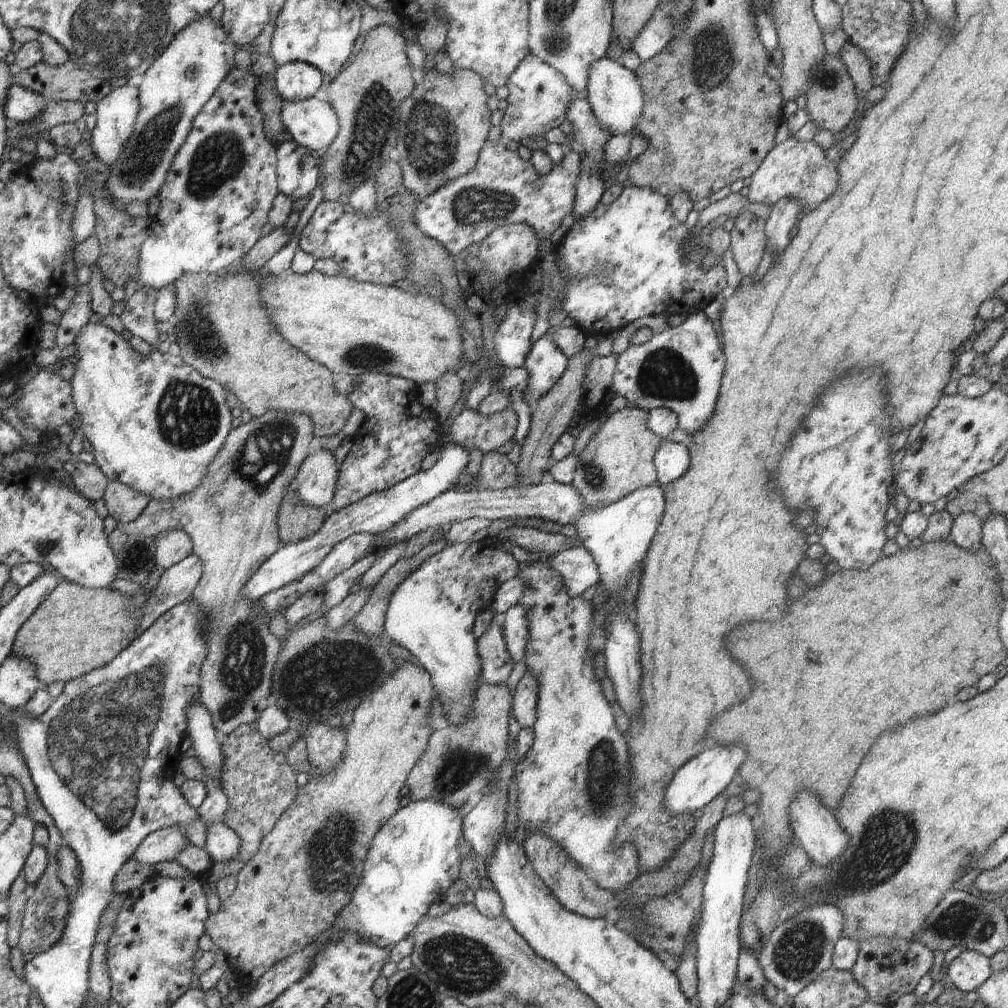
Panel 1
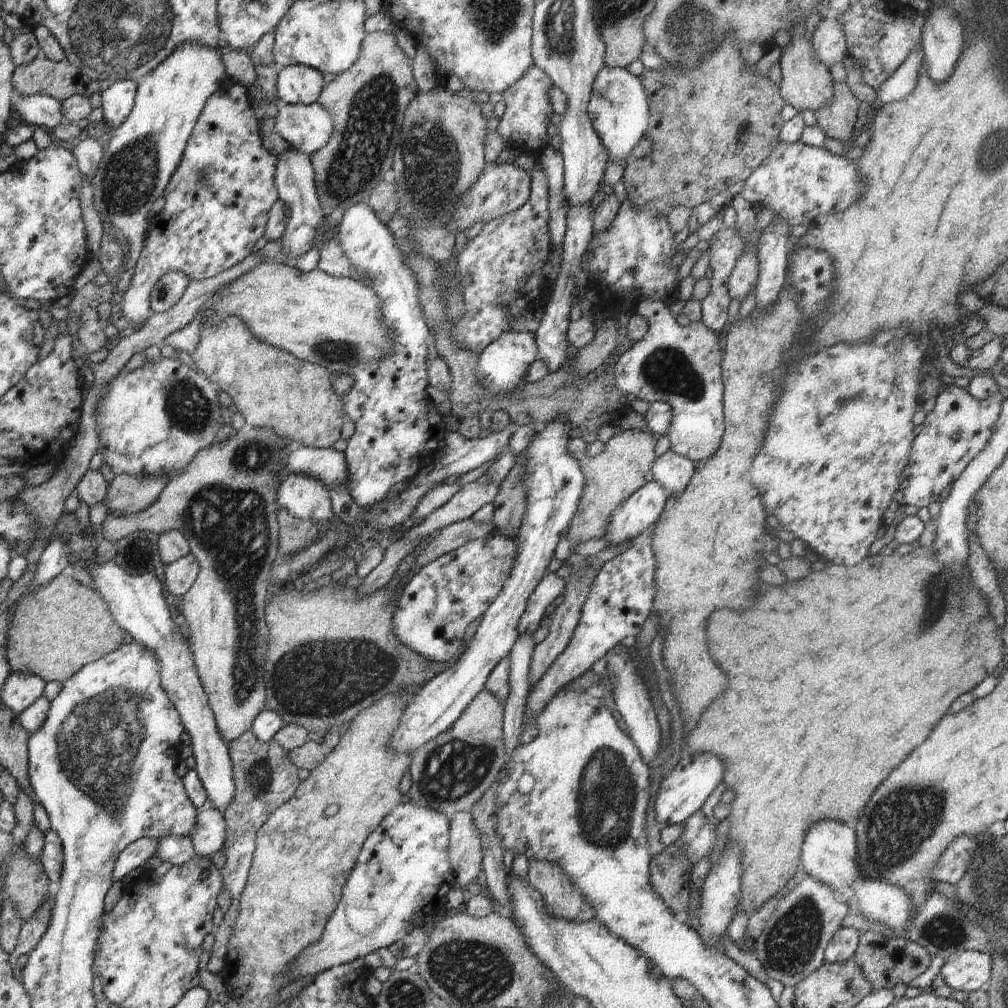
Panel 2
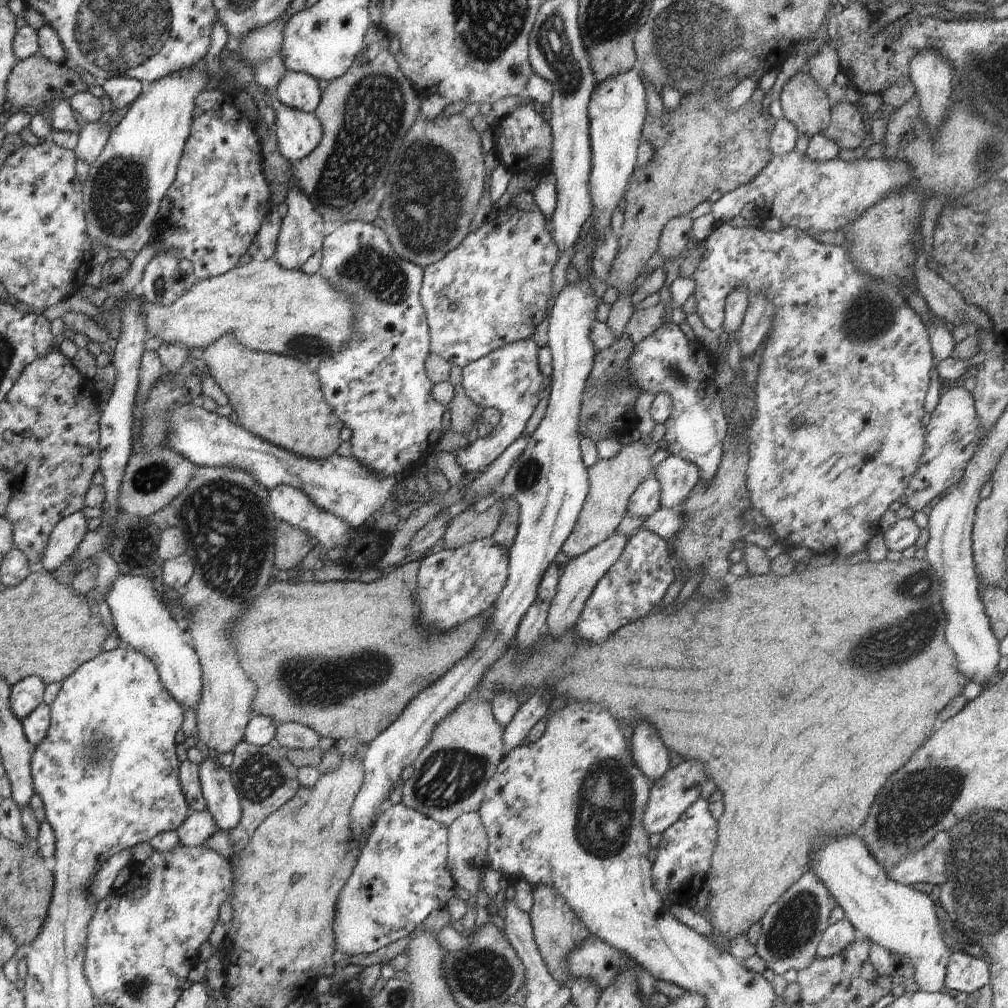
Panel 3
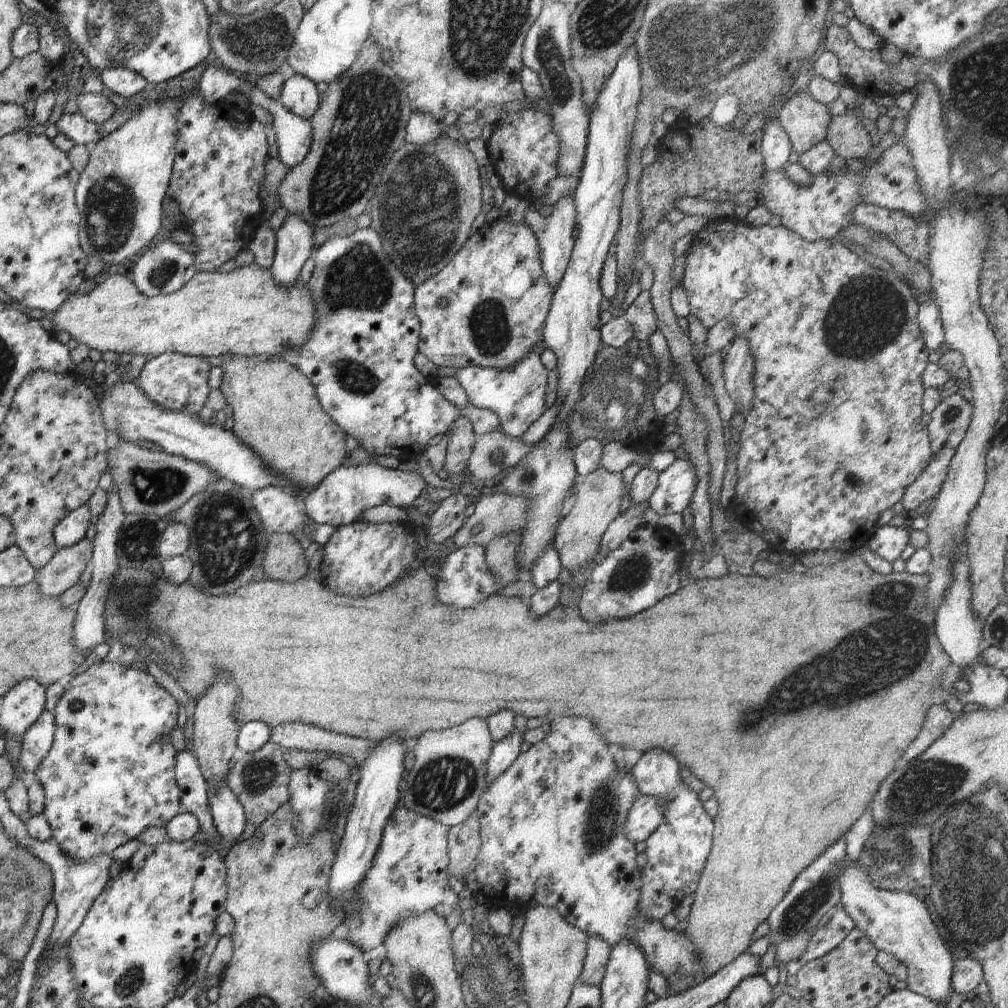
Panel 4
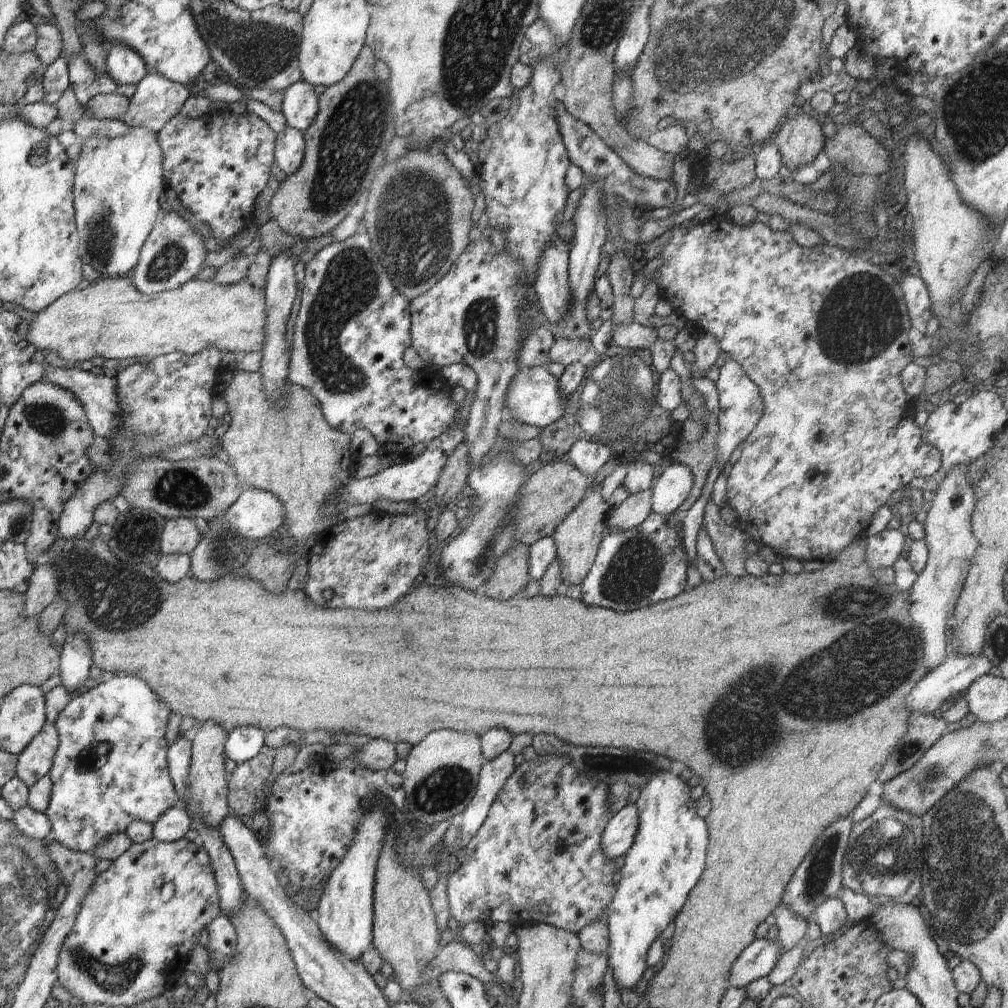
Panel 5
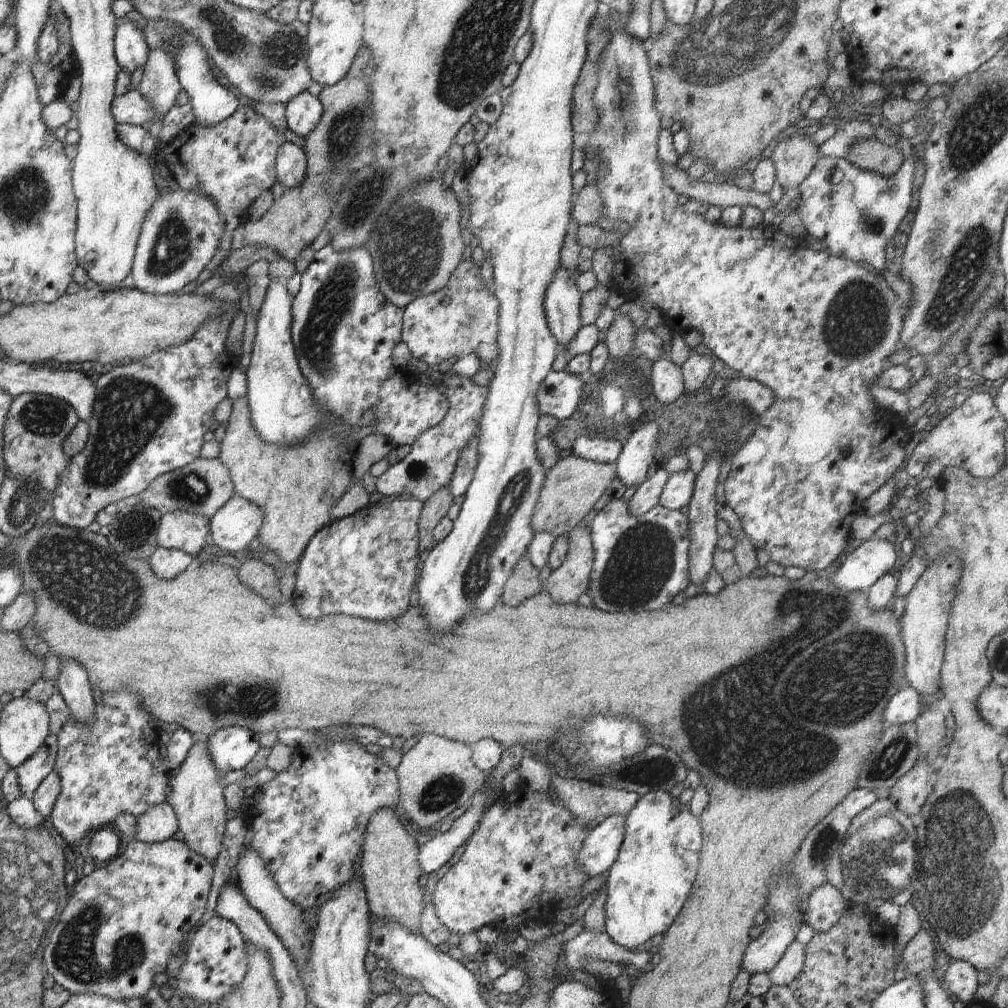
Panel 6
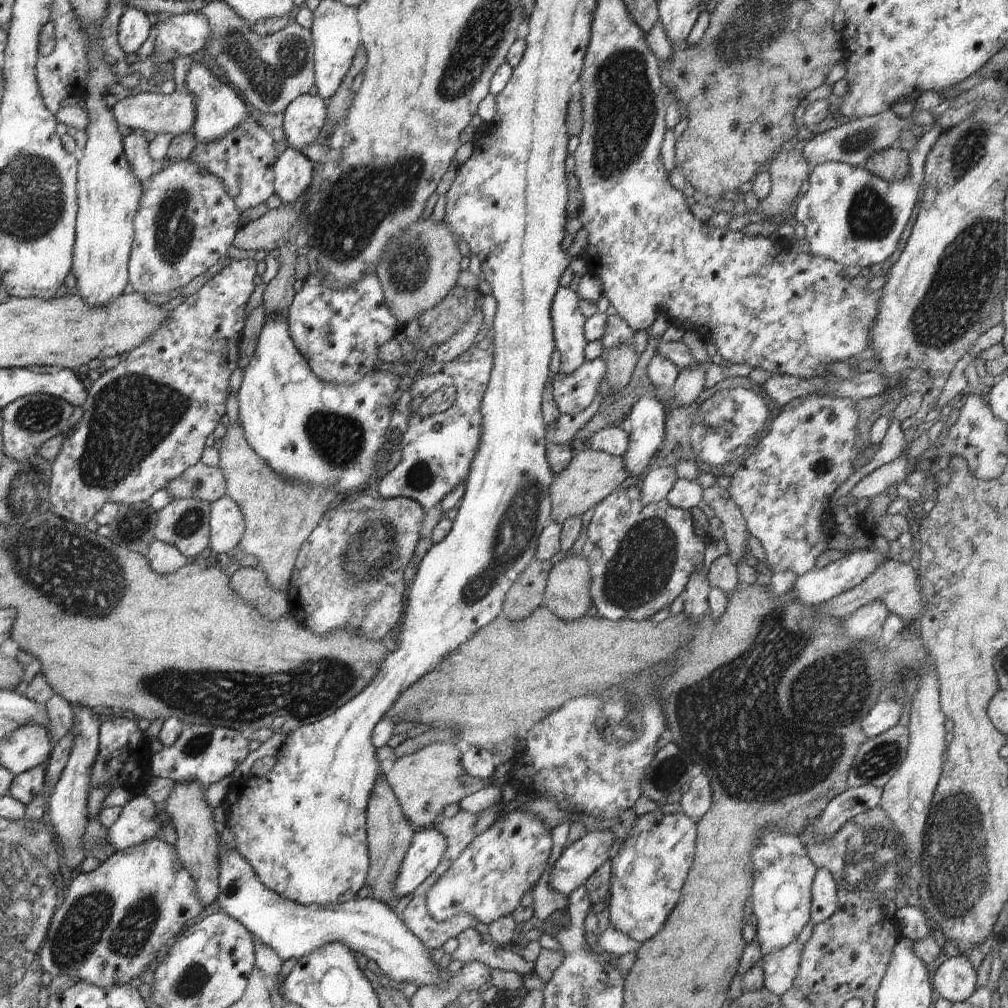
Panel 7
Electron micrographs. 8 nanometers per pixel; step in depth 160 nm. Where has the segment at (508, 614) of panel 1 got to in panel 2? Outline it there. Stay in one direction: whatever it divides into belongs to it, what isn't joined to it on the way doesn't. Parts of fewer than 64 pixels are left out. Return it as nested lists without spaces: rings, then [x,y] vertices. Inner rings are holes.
[[[555,573],[543,576],[534,592],[530,594],[524,614],[520,616],[520,622],[516,626],[518,635],[534,634],[539,629],[544,613],[551,610],[565,592],[565,584],[565,579],[559,578]]]

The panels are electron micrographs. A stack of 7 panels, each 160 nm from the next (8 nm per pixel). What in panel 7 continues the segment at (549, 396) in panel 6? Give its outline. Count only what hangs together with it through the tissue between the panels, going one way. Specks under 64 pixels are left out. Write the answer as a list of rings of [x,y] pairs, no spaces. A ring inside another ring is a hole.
[[[598,357],[582,363],[567,375],[556,373],[547,395],[553,397],[562,415],[581,413],[592,404],[606,371],[604,357]]]

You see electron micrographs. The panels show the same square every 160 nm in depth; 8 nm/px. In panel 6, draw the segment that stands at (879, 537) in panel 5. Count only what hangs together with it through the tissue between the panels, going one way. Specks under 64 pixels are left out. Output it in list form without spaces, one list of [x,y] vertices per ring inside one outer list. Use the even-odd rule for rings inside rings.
[[[870,537],[867,541],[856,547],[851,553],[842,557],[841,565],[830,576],[833,585],[849,591],[861,591],[873,588],[875,582],[892,570],[899,552],[888,539]]]

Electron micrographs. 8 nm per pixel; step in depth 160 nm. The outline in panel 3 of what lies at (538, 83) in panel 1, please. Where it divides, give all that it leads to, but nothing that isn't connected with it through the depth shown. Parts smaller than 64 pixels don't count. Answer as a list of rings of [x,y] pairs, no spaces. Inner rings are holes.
[[[532,103],[524,106],[516,106],[510,114],[497,120],[492,125],[494,140],[494,152],[500,165],[508,169],[510,174],[515,175],[526,172],[537,172],[541,179],[551,173],[546,168],[551,164],[553,150],[553,136],[551,134],[551,125],[544,120],[543,116],[538,114],[533,108]]]

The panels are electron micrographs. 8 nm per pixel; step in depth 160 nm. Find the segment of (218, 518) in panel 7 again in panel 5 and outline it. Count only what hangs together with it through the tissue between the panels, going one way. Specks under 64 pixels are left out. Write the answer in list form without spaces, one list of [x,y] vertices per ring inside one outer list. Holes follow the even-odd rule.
[[[245,488],[225,512],[222,520],[245,540],[268,540],[282,528],[284,508],[280,500],[264,490]]]

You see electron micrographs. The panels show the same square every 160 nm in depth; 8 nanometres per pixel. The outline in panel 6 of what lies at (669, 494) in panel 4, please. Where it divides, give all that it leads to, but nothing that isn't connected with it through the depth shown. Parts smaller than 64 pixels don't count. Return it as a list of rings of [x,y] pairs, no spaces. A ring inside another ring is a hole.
[[[690,468],[671,474],[662,489],[659,504],[671,511],[685,511],[695,487],[696,477]]]

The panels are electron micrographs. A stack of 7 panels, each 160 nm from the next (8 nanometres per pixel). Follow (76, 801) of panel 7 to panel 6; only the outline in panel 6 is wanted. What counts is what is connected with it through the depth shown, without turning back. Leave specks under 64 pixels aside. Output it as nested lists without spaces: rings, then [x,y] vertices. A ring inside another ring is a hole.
[[[74,659],[60,663],[56,685],[70,709],[74,722],[90,722],[96,702],[86,669]]]

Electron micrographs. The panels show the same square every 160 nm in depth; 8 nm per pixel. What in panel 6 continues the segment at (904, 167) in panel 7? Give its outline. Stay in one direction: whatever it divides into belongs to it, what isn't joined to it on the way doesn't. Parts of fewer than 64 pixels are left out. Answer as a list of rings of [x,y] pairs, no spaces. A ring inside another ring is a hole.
[[[875,137],[856,141],[845,158],[860,170],[874,171],[883,177],[896,174],[904,161],[904,148],[880,143]]]

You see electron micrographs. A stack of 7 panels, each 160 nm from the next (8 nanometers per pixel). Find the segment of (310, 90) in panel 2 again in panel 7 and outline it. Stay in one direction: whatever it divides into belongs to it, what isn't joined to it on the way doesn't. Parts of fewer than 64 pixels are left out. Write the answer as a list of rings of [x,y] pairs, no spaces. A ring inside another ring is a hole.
[[[306,93],[295,98],[283,112],[283,131],[296,150],[318,142],[327,117],[326,100]]]

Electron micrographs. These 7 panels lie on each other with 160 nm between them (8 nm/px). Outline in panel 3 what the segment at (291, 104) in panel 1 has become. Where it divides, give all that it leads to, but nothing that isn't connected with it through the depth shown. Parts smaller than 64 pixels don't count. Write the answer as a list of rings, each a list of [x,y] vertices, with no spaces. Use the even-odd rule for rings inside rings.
[[[252,82],[248,86],[238,86],[246,90],[254,102],[266,102],[275,114],[272,129],[278,142],[278,149],[283,158],[296,164],[309,156],[322,140],[322,126],[314,114],[289,108],[277,100],[274,95],[264,91],[258,84]]]

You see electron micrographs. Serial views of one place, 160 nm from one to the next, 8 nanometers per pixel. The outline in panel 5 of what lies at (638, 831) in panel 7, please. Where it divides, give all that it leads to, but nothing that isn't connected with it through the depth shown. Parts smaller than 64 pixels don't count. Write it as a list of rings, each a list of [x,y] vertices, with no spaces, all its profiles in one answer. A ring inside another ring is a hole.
[[[656,772],[646,784],[644,784],[644,788],[638,792],[639,797],[636,799],[634,806],[636,806],[636,810],[638,810],[638,833],[634,838],[634,845],[628,850],[626,854],[626,858],[624,860],[624,865],[619,869],[619,874],[617,876],[616,883],[616,892],[612,896],[612,902],[610,902],[610,907],[608,910],[607,917],[607,928],[609,930],[609,946],[607,949],[608,952],[608,967],[612,968],[612,974],[614,974],[614,980],[616,981],[616,985],[623,986],[623,988],[630,988],[632,990],[640,990],[642,985],[644,984],[643,975],[644,970],[646,970],[646,952],[648,952],[652,943],[659,938],[660,934],[666,928],[674,922],[676,916],[680,913],[680,910],[686,904],[686,900],[692,892],[692,888],[698,884],[698,880],[702,877],[702,872],[705,868],[705,857],[707,854],[707,847],[709,844],[709,834],[707,830],[707,826],[705,824],[705,820],[698,816],[696,812],[696,808],[694,806],[694,801],[691,798],[691,787],[682,780],[676,774],[672,774],[672,772]]]

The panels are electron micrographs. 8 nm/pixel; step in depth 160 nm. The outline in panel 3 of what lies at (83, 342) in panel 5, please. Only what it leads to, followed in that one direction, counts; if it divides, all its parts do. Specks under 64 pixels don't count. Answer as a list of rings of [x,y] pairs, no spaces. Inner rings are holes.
[[[252,260],[245,266],[235,267],[218,277],[212,277],[205,280],[196,280],[194,287],[190,288],[186,294],[182,294],[174,304],[152,304],[141,294],[131,291],[122,297],[111,309],[99,309],[99,315],[102,314],[100,321],[94,321],[111,338],[117,339],[122,332],[122,312],[126,310],[126,300],[134,300],[142,312],[144,326],[148,338],[158,338],[160,342],[186,348],[191,351],[194,348],[206,349],[212,346],[216,340],[222,336],[234,336],[244,348],[252,352],[264,352],[278,354],[280,356],[291,357],[300,360],[306,364],[310,370],[316,370],[318,362],[332,358],[340,348],[346,348],[350,336],[354,334],[354,302],[350,296],[344,292],[332,288],[332,284],[322,276],[322,273],[304,274],[301,270],[286,270],[272,260]]]

